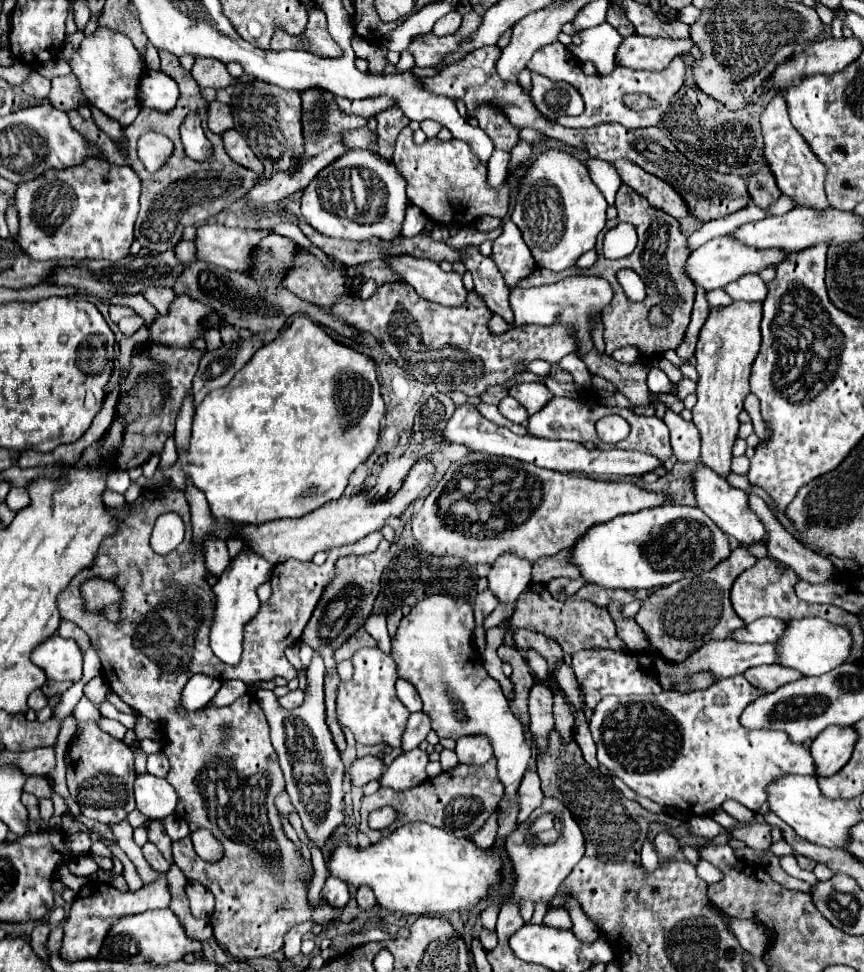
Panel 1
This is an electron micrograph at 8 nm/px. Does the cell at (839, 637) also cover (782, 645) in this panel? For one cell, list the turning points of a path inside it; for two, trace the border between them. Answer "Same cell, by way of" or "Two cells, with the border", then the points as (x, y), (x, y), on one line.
Same cell, by way of (811, 645)

